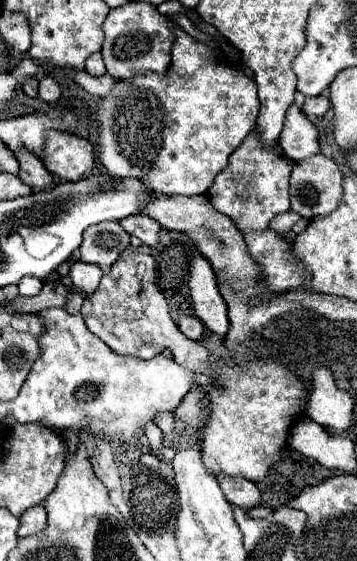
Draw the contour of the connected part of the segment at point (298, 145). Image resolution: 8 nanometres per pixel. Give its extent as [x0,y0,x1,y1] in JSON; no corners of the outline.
[279,93,319,161]

